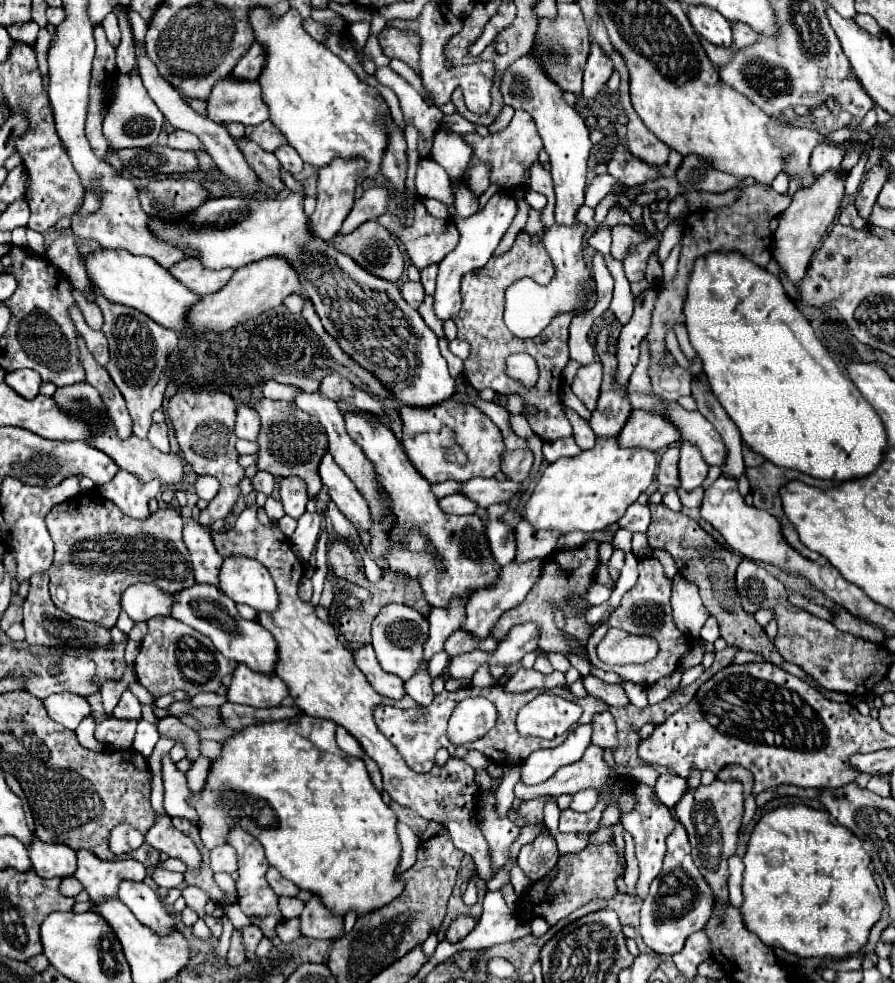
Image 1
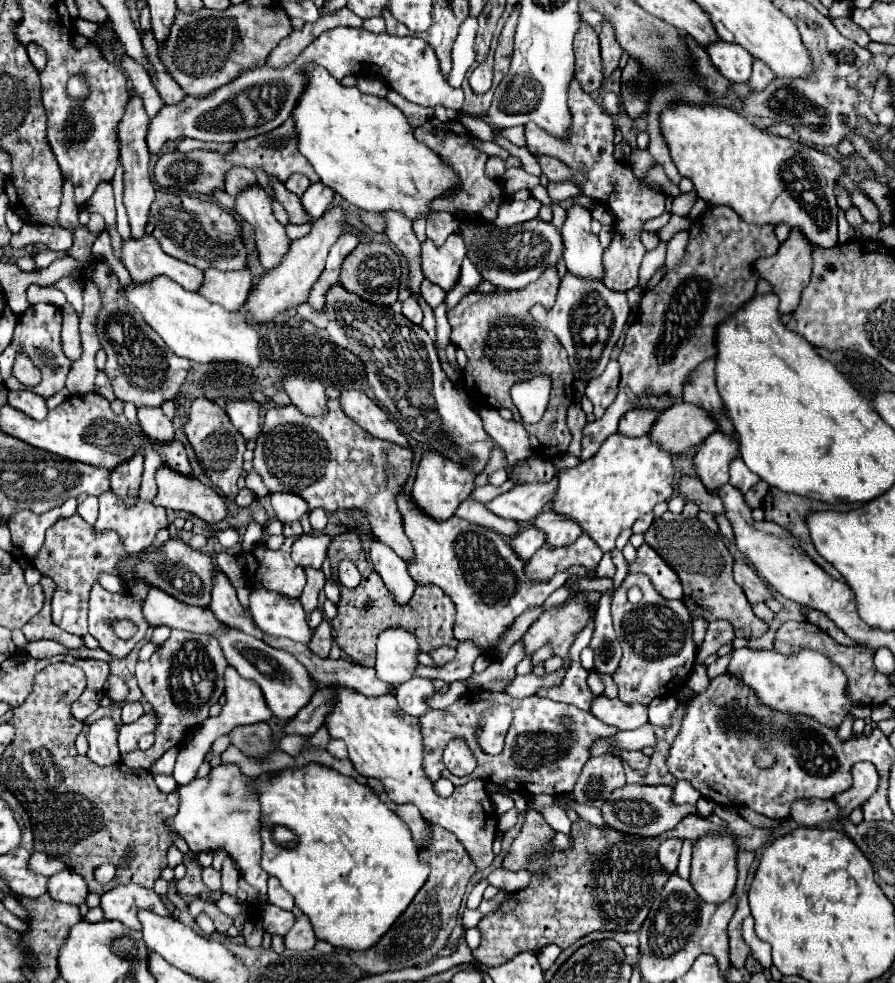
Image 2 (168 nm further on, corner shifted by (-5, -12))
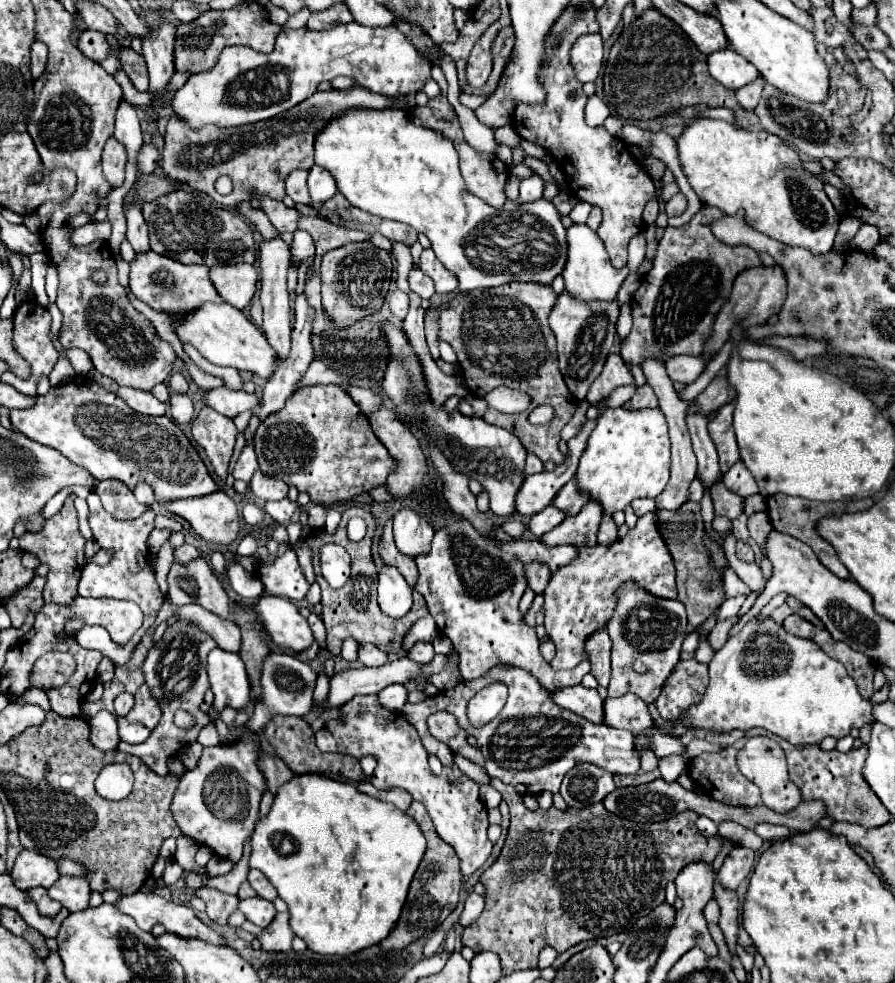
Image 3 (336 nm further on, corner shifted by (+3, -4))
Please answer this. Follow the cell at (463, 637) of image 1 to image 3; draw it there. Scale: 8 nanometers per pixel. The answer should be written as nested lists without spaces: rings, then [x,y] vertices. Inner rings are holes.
[[[418,642],[418,644],[410,650],[410,658],[416,660],[416,662],[422,662],[422,664],[432,662],[434,656],[436,656],[436,652],[434,652],[432,642]]]

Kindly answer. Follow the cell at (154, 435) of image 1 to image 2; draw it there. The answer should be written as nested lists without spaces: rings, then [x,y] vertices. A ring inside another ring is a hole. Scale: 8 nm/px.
[[[138,408],[138,422],[152,440],[174,438],[172,420],[162,412],[162,408]]]

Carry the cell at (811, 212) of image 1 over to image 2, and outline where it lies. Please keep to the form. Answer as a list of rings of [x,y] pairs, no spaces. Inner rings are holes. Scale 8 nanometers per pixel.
[[[792,230],[790,238],[780,246],[776,256],[756,260],[756,264],[752,264],[752,268],[756,270],[758,278],[766,280],[772,286],[772,292],[780,298],[778,312],[790,314],[798,306],[802,288],[806,288],[806,284],[810,282],[810,244],[806,244],[806,240],[802,240],[802,236],[798,236],[798,232]]]

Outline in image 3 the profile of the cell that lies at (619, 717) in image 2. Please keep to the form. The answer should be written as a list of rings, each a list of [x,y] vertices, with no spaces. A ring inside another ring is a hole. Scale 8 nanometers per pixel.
[[[626,694],[620,698],[606,698],[604,724],[618,730],[628,730],[632,734],[654,726],[646,702],[634,694]]]

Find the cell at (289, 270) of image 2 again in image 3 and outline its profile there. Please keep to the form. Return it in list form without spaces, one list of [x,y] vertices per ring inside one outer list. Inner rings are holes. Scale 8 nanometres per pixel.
[[[296,230],[294,232],[294,242],[290,246],[290,254],[292,254],[292,264],[300,266],[304,264],[308,258],[314,256],[314,240],[310,238],[308,232],[304,230]]]

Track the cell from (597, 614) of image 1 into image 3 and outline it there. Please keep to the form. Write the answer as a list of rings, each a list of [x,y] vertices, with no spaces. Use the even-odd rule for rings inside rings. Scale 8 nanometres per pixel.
[[[466,518],[448,520],[440,530],[434,532],[430,552],[426,556],[416,558],[418,580],[414,584],[414,590],[424,596],[428,610],[438,624],[438,630],[452,640],[452,644],[460,656],[458,666],[460,666],[464,680],[480,678],[496,664],[512,664],[512,666],[528,670],[532,676],[536,676],[538,682],[548,692],[582,682],[584,674],[590,672],[590,662],[582,660],[574,670],[554,671],[549,662],[546,662],[538,652],[536,632],[526,626],[524,618],[518,612],[518,602],[520,602],[524,590],[528,588],[528,578],[524,572],[526,564],[538,560],[540,564],[546,564],[550,568],[550,572],[556,572],[558,568],[570,564],[570,560],[574,560],[574,556],[578,556],[578,546],[572,546],[572,544],[546,548],[546,546],[538,544],[536,540],[526,540],[526,538],[498,540],[498,544],[494,544],[494,540],[490,540],[490,536],[482,536]]]

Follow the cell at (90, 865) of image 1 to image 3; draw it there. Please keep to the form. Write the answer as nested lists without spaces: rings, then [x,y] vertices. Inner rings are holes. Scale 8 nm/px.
[[[136,892],[136,894],[130,894],[130,896],[122,896],[114,906],[118,906],[124,914],[132,916],[132,918],[136,920],[136,924],[138,924],[142,930],[146,930],[146,932],[150,932],[156,922],[162,922],[168,932],[178,934],[178,936],[182,936],[182,938],[202,938],[202,940],[212,942],[212,944],[226,944],[224,936],[218,934],[218,932],[214,932],[214,930],[208,928],[206,924],[202,924],[202,922],[196,918],[196,914],[194,914],[194,910],[192,910],[190,906],[168,902],[168,900],[164,900],[162,896],[158,896],[158,894],[154,894],[154,892]]]

